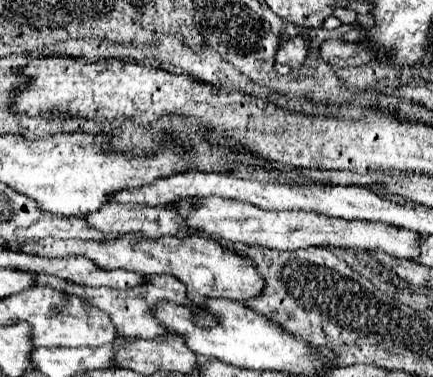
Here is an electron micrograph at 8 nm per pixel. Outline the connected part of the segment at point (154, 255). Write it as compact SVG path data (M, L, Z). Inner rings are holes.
M125 235L109 241L81 241L81 239L47 239L37 245L31 245L31 251L45 257L67 257L67 255L85 255L95 261L101 269L127 269L141 275L173 275L187 285L187 295L195 305L205 305L207 299L233 299L249 301L259 297L265 279L255 269L255 263L249 257L233 253L231 249L221 247L217 241L201 235L191 237L163 237L151 241L143 237L135 241L135 235Z

